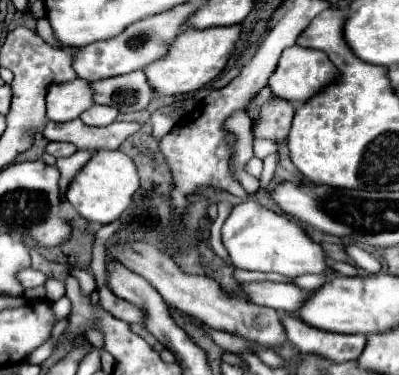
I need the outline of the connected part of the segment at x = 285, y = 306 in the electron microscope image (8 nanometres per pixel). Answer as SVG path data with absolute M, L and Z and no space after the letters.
M272 281L244 283L240 285L240 289L254 303L264 307L274 307L276 311L286 311L286 313L296 313L312 295L306 289L296 287L294 283L272 283Z

